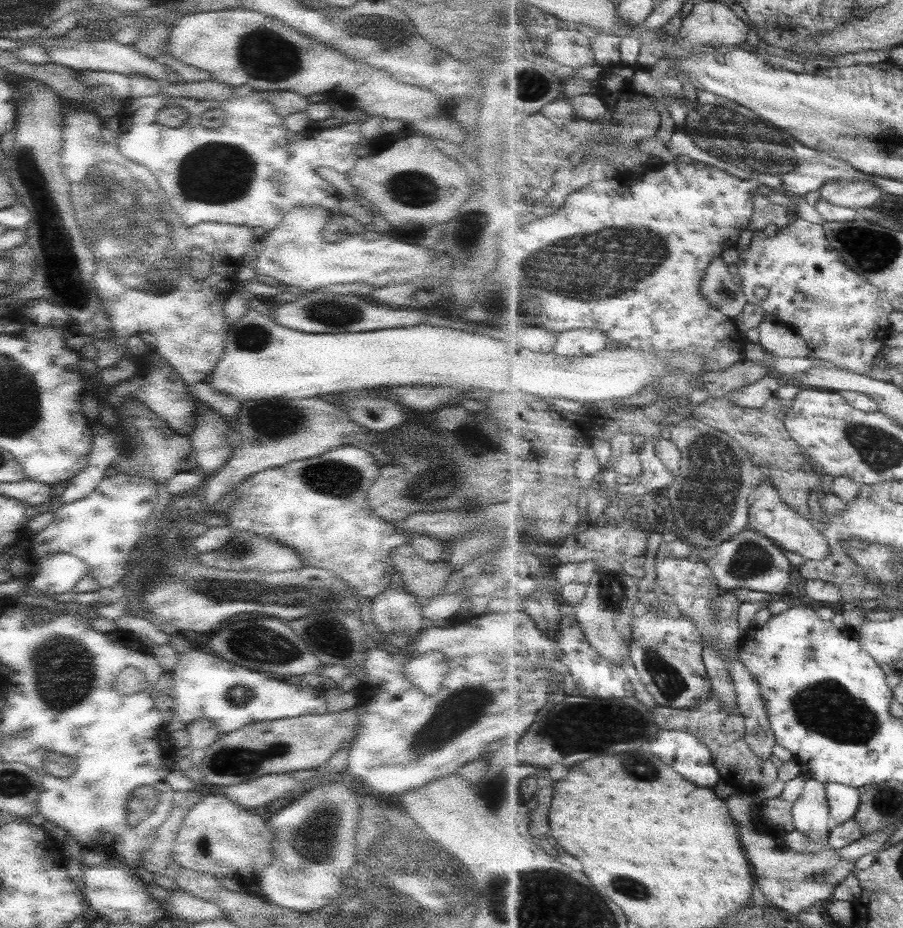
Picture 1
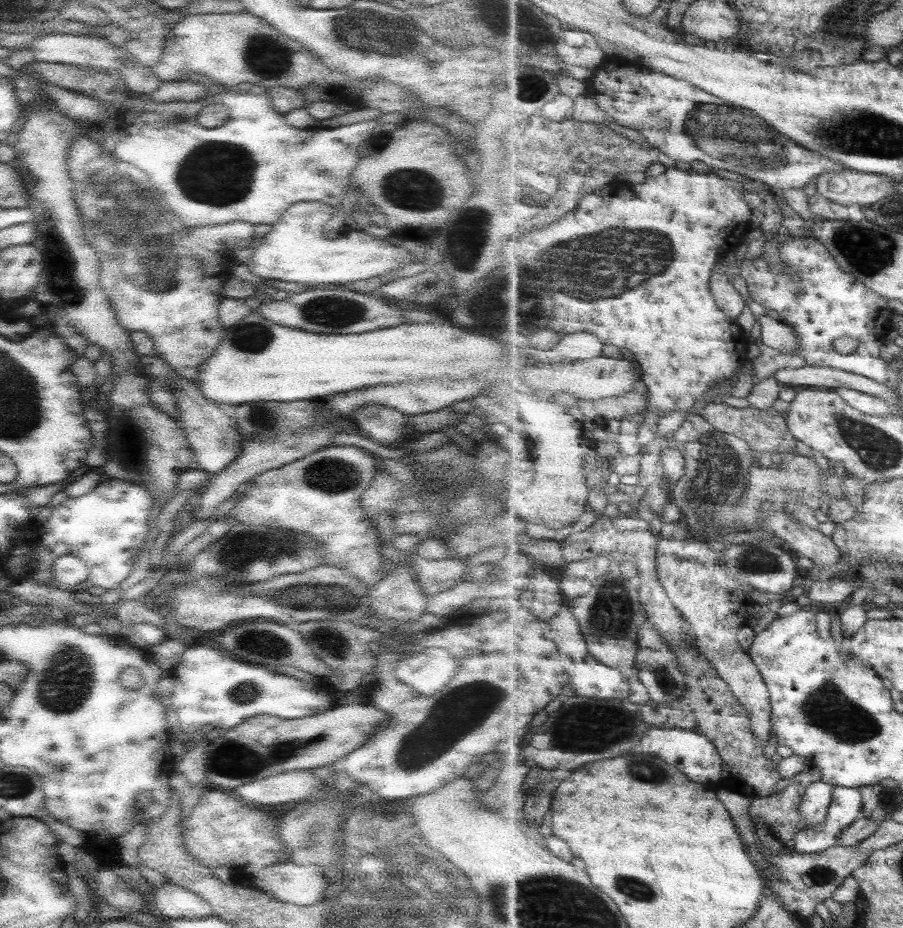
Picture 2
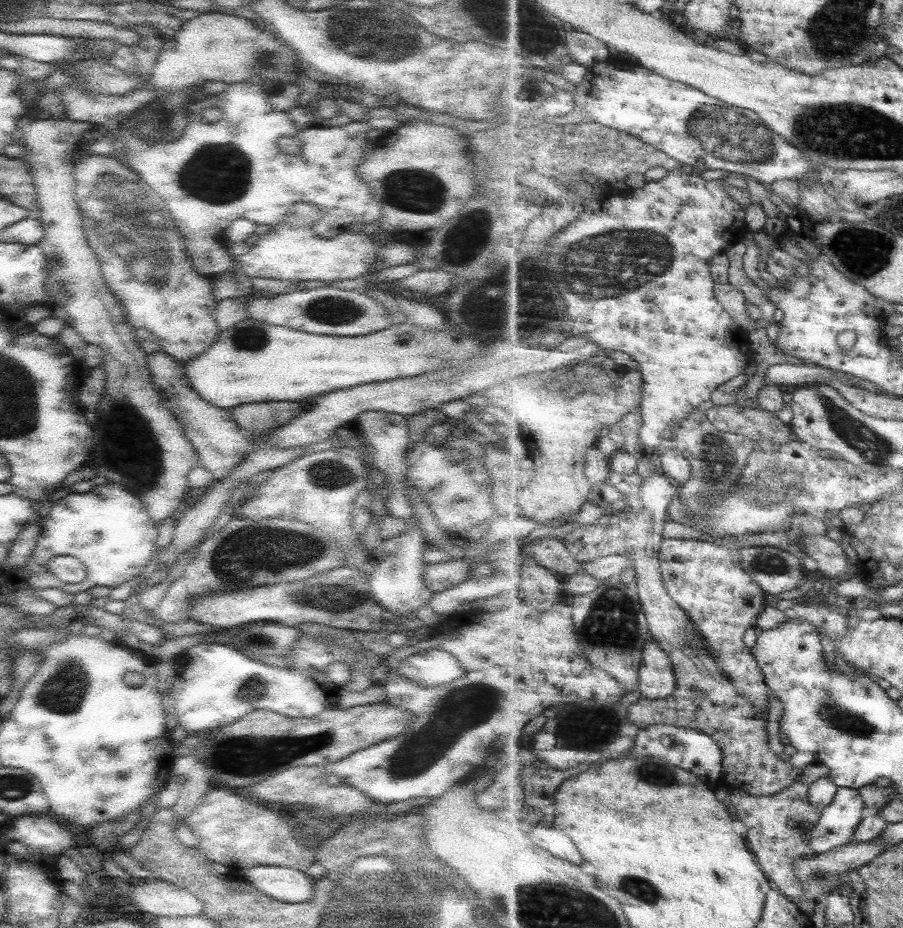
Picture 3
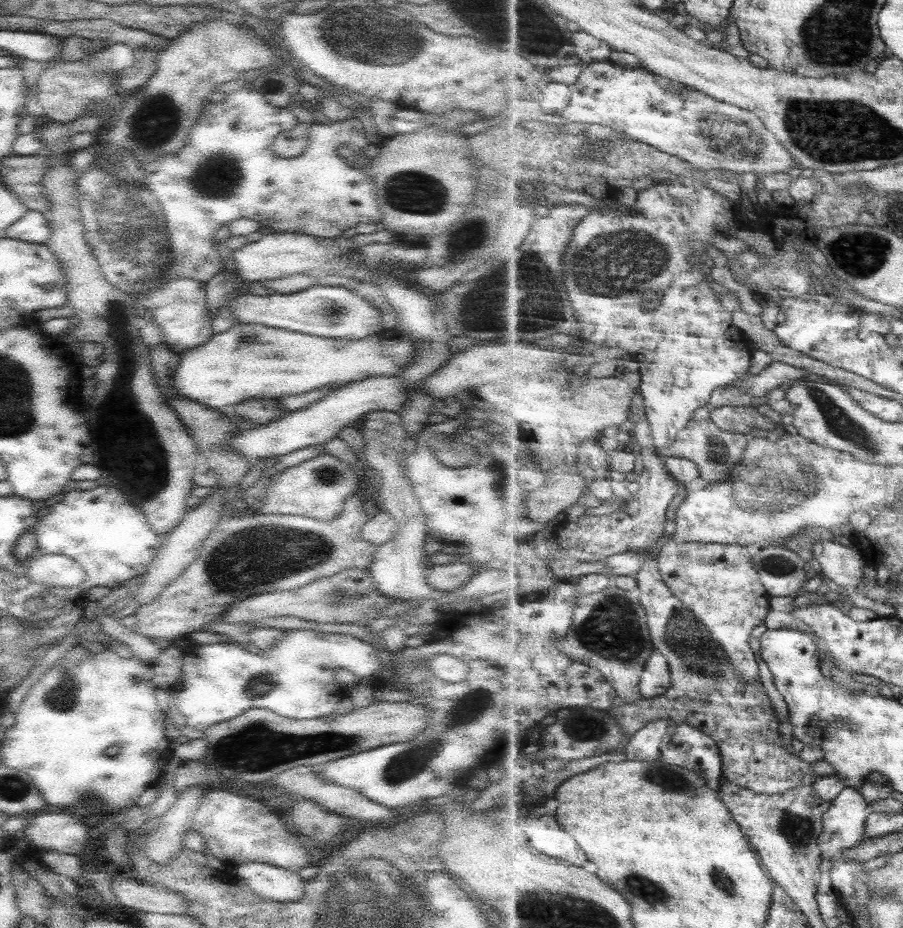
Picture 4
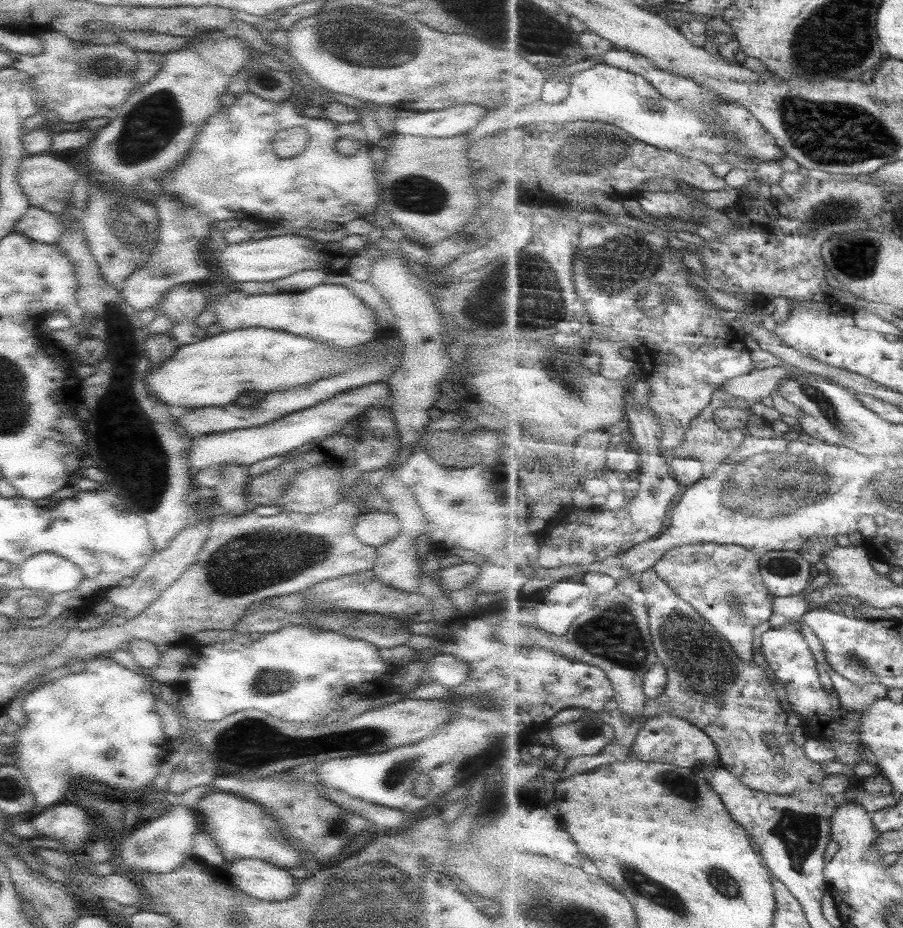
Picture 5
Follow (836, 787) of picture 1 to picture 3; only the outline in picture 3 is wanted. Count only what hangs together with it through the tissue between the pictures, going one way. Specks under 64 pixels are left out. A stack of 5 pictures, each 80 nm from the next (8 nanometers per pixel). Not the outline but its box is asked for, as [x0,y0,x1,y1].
[807,787,865,854]

